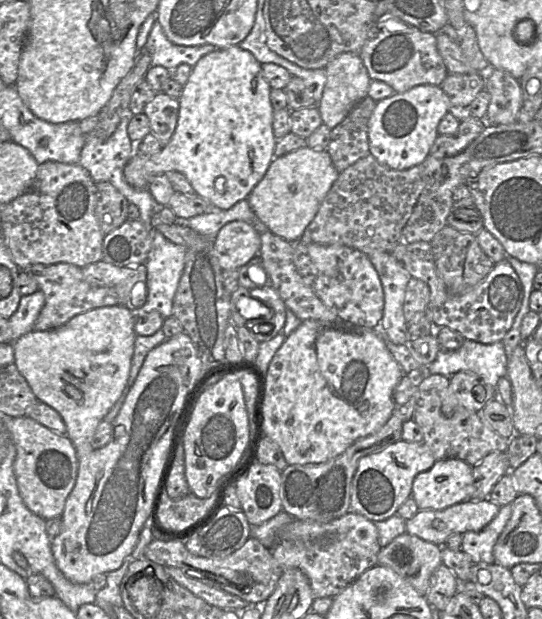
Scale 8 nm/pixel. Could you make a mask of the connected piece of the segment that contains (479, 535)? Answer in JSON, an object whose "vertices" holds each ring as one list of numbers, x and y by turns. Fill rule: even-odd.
{"vertices":[[512,505,500,507,498,514,480,531,463,534,462,551,468,554,473,564,493,564,493,549,512,514]]}

